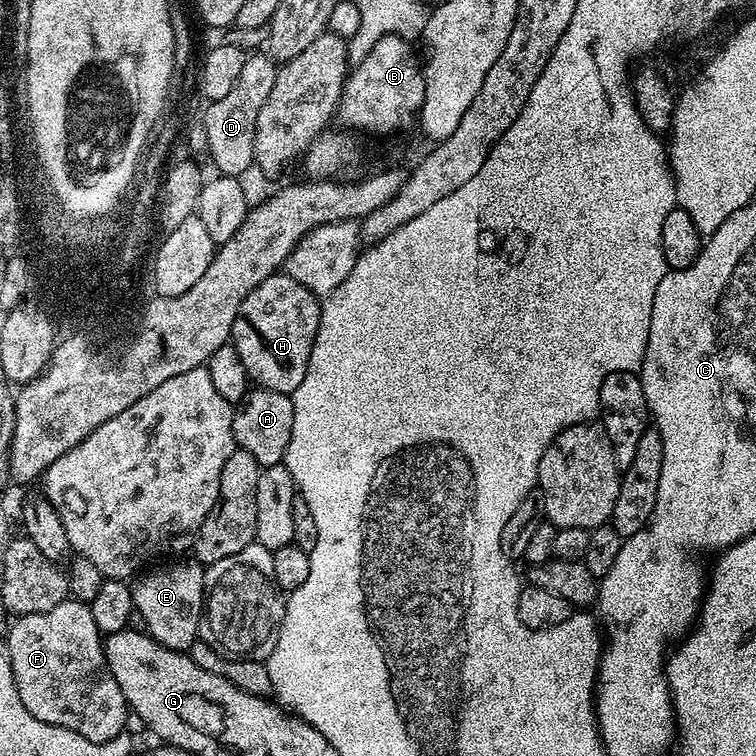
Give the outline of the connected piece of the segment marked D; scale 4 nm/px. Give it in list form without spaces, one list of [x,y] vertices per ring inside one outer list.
[[[267,54],[249,55],[246,66],[242,66],[242,74],[238,74],[238,82],[223,98],[211,101],[202,112],[202,140],[208,143],[208,152],[212,155],[215,171],[222,176],[243,177],[243,172],[253,167],[254,134],[256,133],[256,119],[266,106],[266,98],[270,98],[270,90],[274,90],[277,61]]]

